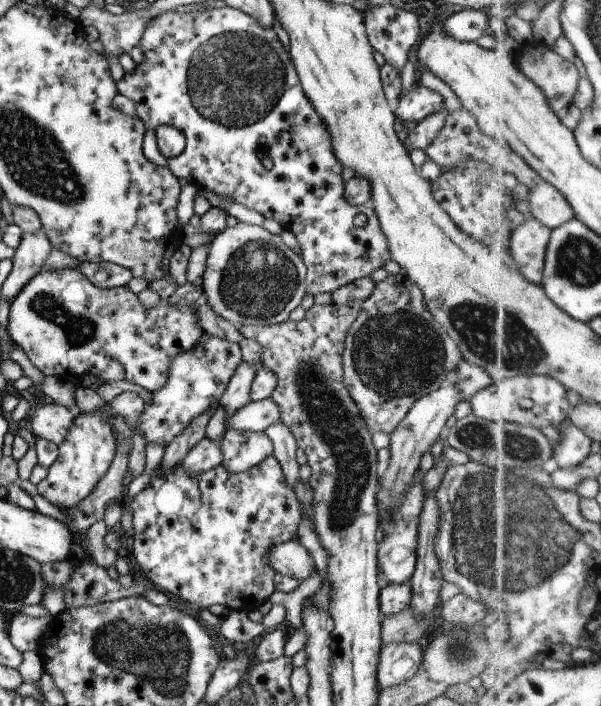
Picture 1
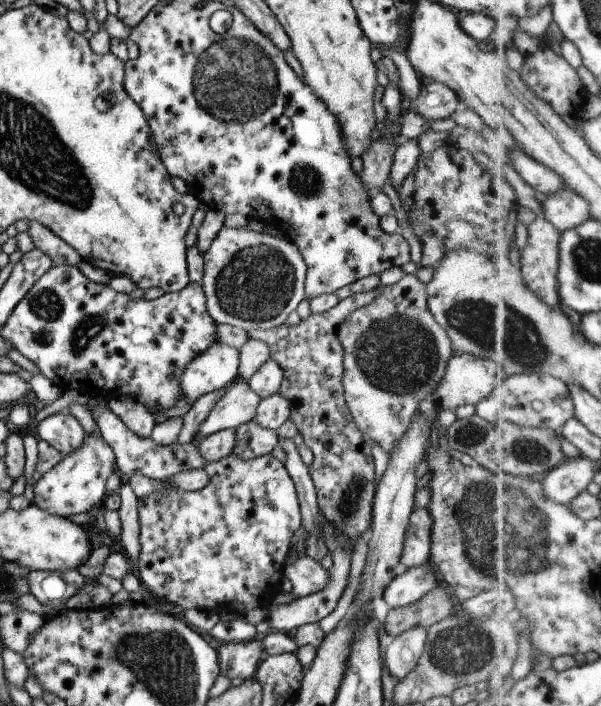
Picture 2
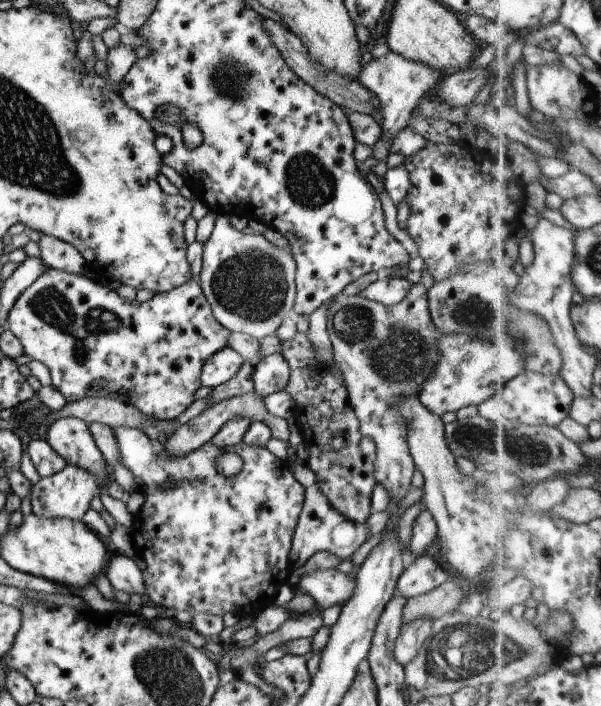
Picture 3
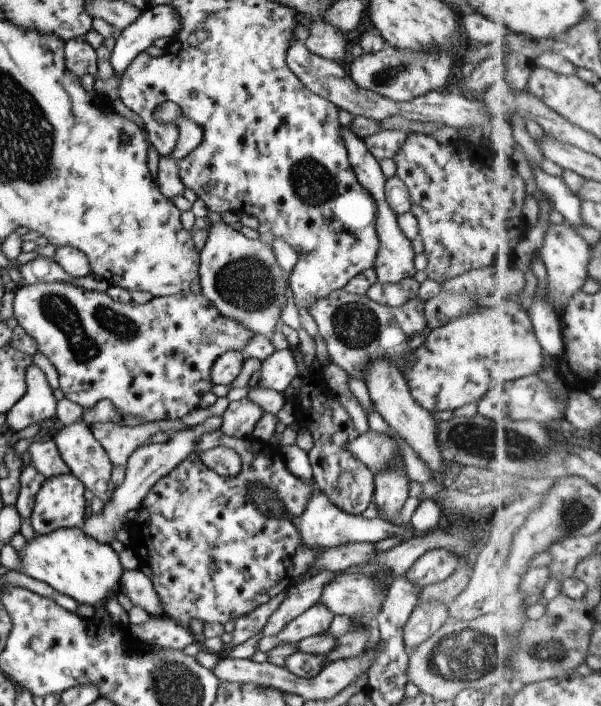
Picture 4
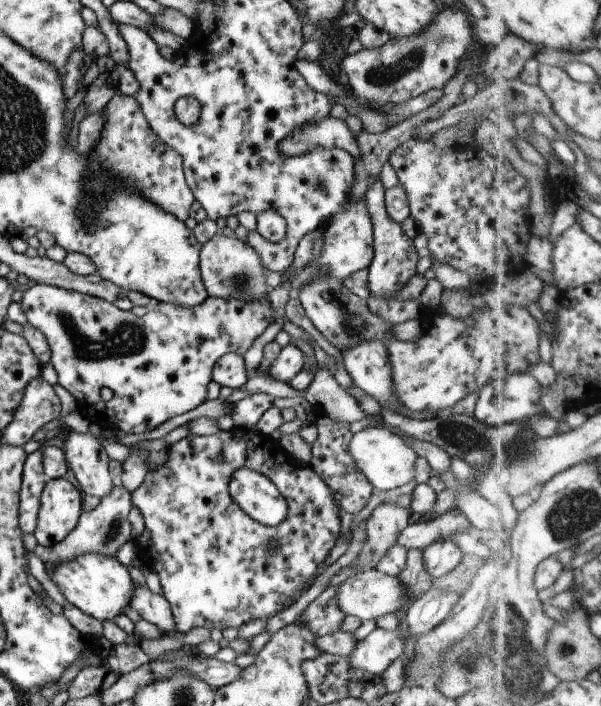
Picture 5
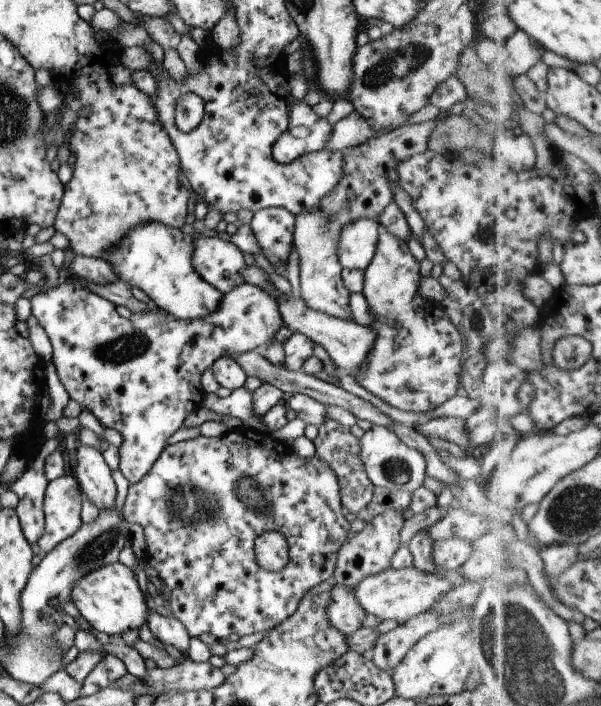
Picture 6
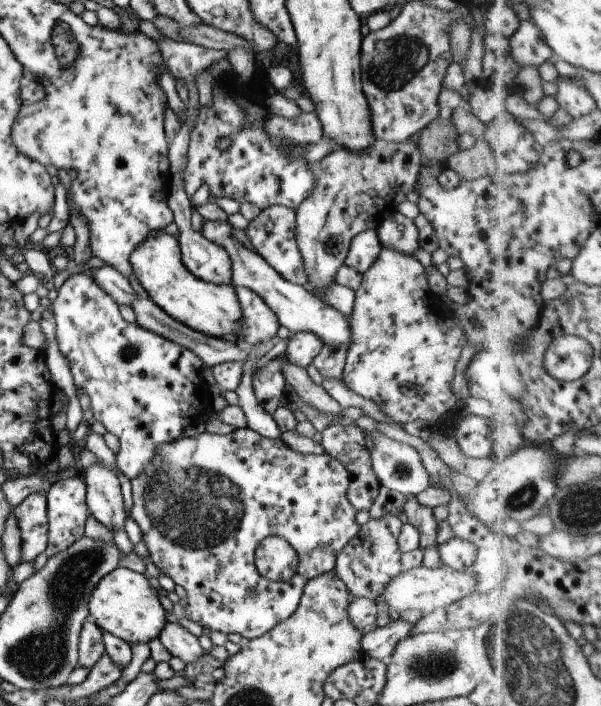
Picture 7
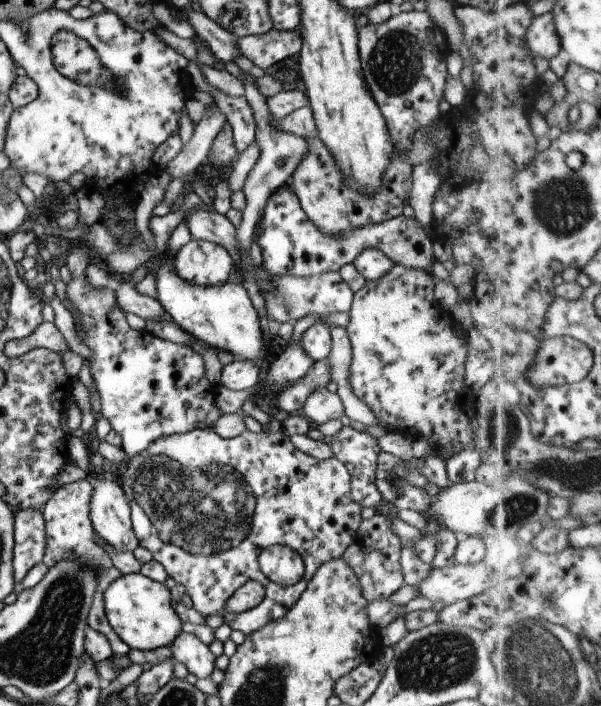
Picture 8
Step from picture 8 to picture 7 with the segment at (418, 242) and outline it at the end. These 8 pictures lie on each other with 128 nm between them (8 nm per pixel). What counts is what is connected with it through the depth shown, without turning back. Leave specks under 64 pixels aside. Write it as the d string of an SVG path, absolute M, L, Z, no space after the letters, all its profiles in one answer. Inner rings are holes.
M272 205L264 209L252 222L249 222L245 229L246 235L254 247L254 250L286 280L297 285L308 282L306 268L304 268L304 258L300 254L296 242L296 209L286 206ZM396 213L392 218L383 220L376 228L376 236L382 248L392 248L400 254L413 256L418 246L418 228L414 220Z

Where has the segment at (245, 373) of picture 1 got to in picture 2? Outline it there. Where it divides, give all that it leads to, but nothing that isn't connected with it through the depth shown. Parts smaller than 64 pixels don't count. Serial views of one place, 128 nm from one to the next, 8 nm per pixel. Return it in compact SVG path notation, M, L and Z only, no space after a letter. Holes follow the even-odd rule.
M236 376L225 387L224 395L218 400L211 414L199 427L194 444L212 434L227 429L236 429L252 421L261 399L252 391L245 379Z

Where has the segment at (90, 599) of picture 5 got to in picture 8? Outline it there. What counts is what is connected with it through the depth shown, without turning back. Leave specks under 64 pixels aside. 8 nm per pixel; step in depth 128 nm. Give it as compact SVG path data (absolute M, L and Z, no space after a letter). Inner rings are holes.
M141 572L122 575L102 594L110 626L131 649L156 650L170 646L180 634L185 618L172 606L170 591L164 584L146 578Z

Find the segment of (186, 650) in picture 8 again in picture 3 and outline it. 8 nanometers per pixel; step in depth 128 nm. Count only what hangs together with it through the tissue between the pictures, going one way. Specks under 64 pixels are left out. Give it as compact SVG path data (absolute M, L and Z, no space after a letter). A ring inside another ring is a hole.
M114 553L106 575L116 590L122 590L130 596L138 594L143 597L146 596L146 584L142 571L134 558Z

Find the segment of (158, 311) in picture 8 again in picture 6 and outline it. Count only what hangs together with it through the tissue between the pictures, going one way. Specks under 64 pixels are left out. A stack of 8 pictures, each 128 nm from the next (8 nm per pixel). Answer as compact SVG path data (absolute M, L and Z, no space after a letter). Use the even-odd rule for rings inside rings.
M75 256L72 264L69 266L69 274L76 278L84 279L90 284L97 284L106 286L106 284L114 284L118 281L112 266L104 260L99 258L82 258L82 256Z

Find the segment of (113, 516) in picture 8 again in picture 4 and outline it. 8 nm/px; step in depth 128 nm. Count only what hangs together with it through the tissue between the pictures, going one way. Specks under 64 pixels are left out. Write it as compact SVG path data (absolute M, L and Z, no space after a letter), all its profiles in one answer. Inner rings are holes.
M80 422L80 424L68 424L68 426L63 426L59 429L53 441L56 443L62 460L68 465L71 473L76 476L94 496L98 496L104 503L109 502L110 498L112 498L112 492L114 492L116 487L110 479L113 464L110 462L106 450L102 448L102 444L96 440L93 431L90 430L90 426L85 422Z

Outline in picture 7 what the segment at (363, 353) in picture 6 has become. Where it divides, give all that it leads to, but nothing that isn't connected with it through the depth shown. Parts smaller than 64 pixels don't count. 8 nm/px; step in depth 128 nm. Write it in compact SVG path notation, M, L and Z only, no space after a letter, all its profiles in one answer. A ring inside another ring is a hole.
M205 219L200 228L202 236L228 252L230 262L232 262L231 284L250 288L250 290L256 292L268 305L268 308L272 309L272 312L278 318L279 324L290 330L292 335L297 332L312 332L322 340L323 344L348 349L350 342L352 342L349 319L332 306L328 306L328 304L324 304L324 302L312 296L310 291L307 291L303 285L297 285L282 278L260 254L246 248L238 241L232 235L231 229L232 226L227 220L220 222L220 220L210 221Z

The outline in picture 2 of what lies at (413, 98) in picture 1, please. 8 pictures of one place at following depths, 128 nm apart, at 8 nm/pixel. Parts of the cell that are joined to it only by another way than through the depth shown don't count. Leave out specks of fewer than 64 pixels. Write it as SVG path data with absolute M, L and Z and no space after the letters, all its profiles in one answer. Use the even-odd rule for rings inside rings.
M435 81L423 83L420 93L415 96L415 103L413 104L413 110L428 121L440 120L451 116L459 107L460 104L455 93L450 88Z

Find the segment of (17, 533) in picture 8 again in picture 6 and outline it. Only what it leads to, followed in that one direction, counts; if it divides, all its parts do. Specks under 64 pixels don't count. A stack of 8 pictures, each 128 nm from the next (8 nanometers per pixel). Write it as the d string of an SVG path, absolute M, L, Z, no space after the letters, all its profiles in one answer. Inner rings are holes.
M55 438L45 439L44 446L40 448L38 456L28 462L27 468L13 484L9 486L11 492L18 496L16 512L20 524L30 546L38 544L38 540L44 536L45 514L43 502L49 480L44 476L44 462L48 455L55 451L59 441Z

